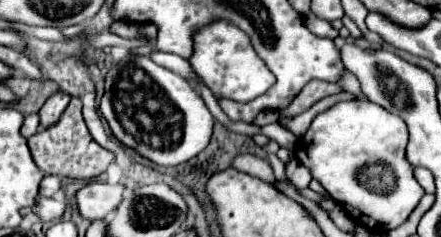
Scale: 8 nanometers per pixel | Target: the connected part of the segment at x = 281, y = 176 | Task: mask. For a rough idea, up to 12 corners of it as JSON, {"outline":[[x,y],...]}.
{"outline":[[267,154],[276,181],[289,181],[285,163],[276,154]]}

